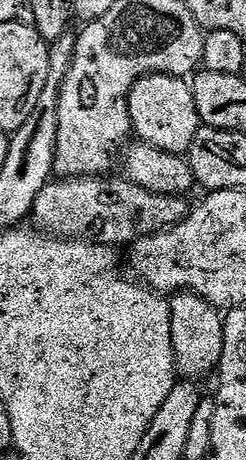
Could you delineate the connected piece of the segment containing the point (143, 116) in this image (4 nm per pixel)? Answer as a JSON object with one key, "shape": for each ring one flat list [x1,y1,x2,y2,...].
{"shape":[[164,73,142,77,133,85,129,93,129,114,133,119,134,132,136,136,141,136,138,138,144,144,178,155,188,154,197,138,197,132,203,128,192,84,188,80]]}

